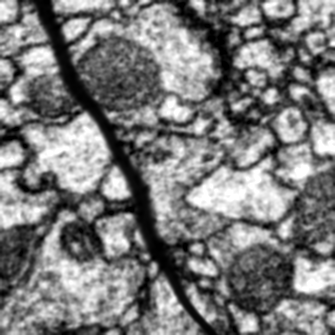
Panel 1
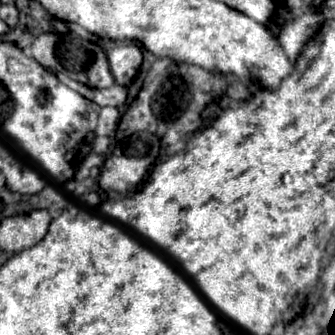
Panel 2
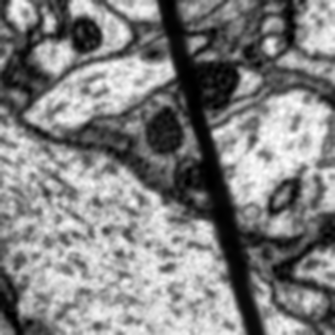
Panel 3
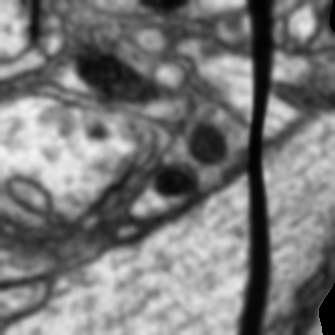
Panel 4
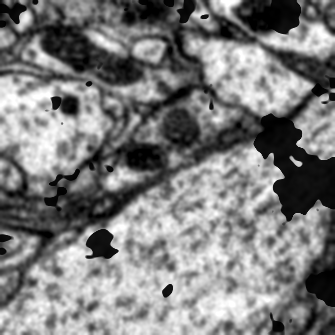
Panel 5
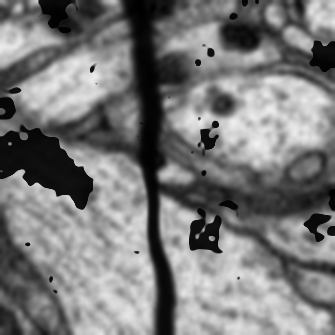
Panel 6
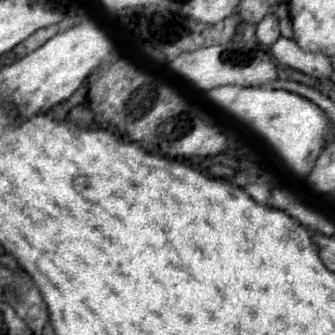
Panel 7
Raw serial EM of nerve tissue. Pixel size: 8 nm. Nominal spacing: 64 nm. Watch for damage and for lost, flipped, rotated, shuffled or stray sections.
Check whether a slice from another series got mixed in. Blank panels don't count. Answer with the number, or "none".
1

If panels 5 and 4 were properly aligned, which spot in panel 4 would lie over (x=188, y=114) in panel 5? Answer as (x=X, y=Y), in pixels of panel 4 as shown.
(x=216, y=132)

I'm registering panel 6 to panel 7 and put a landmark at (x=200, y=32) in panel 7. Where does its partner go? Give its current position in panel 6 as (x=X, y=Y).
(x=196, y=5)

